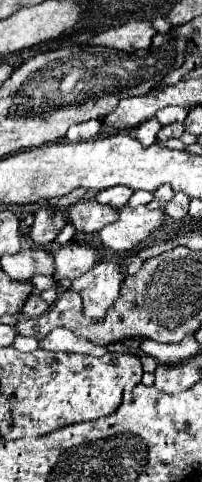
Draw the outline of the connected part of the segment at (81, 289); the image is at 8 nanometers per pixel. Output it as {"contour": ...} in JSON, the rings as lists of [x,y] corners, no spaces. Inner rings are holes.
{"contour":[[[118,258],[102,260],[92,270],[72,280],[72,288],[84,300],[84,314],[88,318],[104,318],[108,306],[118,298],[120,284],[124,280],[118,264]]]}

